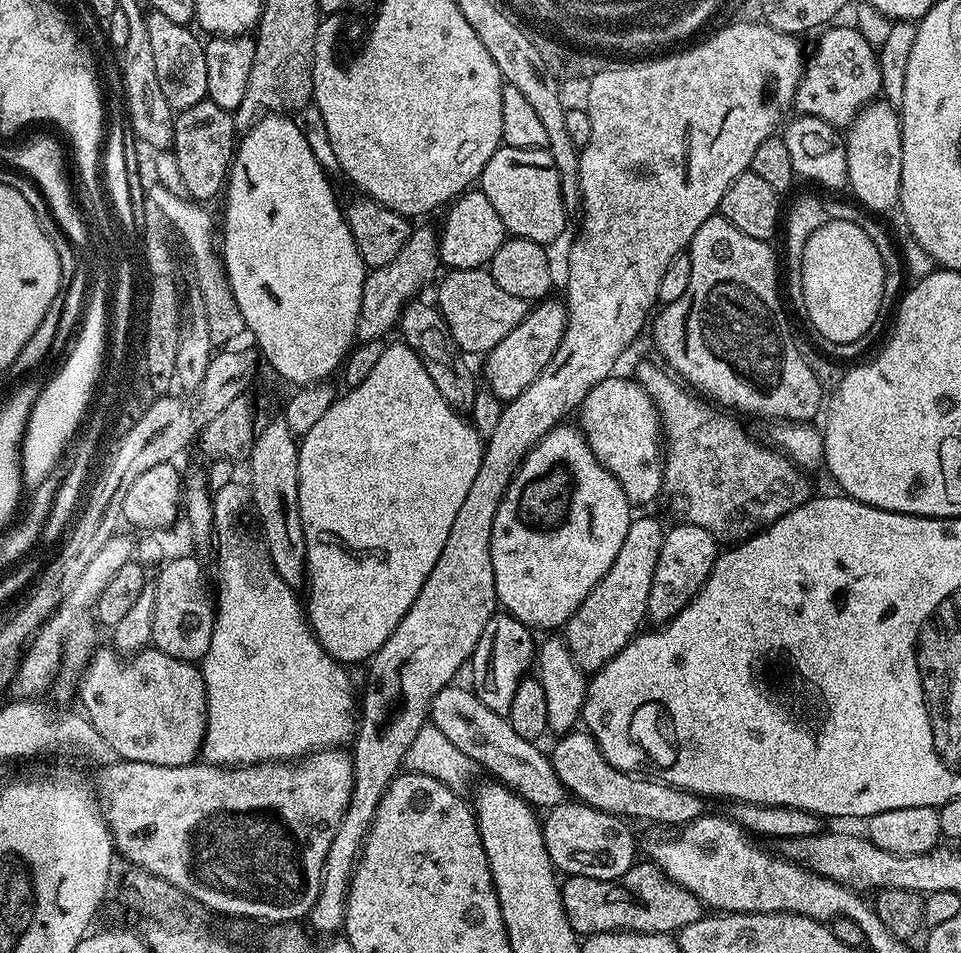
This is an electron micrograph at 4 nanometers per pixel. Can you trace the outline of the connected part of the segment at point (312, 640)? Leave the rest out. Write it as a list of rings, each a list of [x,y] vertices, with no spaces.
[[[234,482],[230,486],[222,486],[212,497],[212,509],[214,510],[214,540],[216,552],[216,588],[214,584],[214,623],[212,637],[208,652],[202,661],[204,685],[206,686],[206,702],[208,703],[208,728],[204,732],[204,747],[202,756],[209,764],[221,766],[243,766],[245,764],[262,764],[265,762],[292,762],[297,758],[303,758],[309,752],[319,752],[321,748],[334,748],[344,746],[353,739],[358,727],[358,700],[352,697],[352,680],[348,677],[349,669],[324,649],[318,642],[312,628],[308,625],[305,609],[296,601],[297,593],[289,588],[286,582],[274,570],[274,566],[268,560],[268,553],[255,539],[251,540],[240,529],[240,515],[250,504],[250,492],[243,483]]]

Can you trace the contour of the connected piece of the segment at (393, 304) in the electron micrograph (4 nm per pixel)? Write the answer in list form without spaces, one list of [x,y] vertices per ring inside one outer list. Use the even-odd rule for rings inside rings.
[[[424,224],[421,228],[412,228],[408,237],[404,239],[402,250],[394,254],[386,266],[371,269],[364,277],[362,286],[362,306],[356,327],[356,340],[385,339],[388,331],[395,329],[400,323],[400,316],[409,302],[415,301],[416,296],[432,279],[437,279],[436,271],[441,271],[440,262],[440,237],[437,229]]]

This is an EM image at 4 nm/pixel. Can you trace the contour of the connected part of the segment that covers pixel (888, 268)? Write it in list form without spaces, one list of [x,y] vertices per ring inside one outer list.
[[[804,196],[801,200],[793,202],[792,209],[789,212],[787,209],[786,219],[782,224],[782,240],[784,236],[784,244],[788,247],[789,272],[788,284],[786,280],[786,296],[789,301],[792,299],[800,302],[804,299],[802,294],[802,270],[800,269],[802,266],[802,248],[806,246],[810,234],[814,234],[814,230],[818,230],[818,226],[826,226],[826,222],[834,222],[835,220],[858,221],[862,230],[866,230],[866,234],[870,234],[870,242],[874,242],[874,246],[878,246],[878,254],[882,254],[882,262],[884,263],[884,299],[888,302],[899,301],[902,289],[905,287],[904,280],[906,281],[901,253],[898,251],[897,245],[896,248],[892,245],[891,234],[876,221],[879,219],[872,214],[864,214],[864,217],[860,217],[861,209],[856,208],[851,208],[850,205],[843,204],[840,200],[823,200],[820,196]]]

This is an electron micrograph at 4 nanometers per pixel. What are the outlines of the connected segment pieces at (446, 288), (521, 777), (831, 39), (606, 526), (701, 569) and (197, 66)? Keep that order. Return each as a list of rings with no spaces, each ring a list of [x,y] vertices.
[[[453,268],[447,275],[444,281],[439,281],[441,284],[435,303],[461,352],[491,352],[498,342],[502,342],[502,338],[510,334],[510,330],[514,330],[514,326],[518,326],[518,322],[527,318],[529,301],[514,298],[514,294],[502,290],[502,286],[494,282],[491,271],[484,268]]]
[[[449,686],[432,700],[430,722],[469,756],[481,769],[489,772],[505,788],[511,788],[537,810],[547,810],[565,803],[566,793],[558,774],[554,774],[551,759],[533,741],[525,740],[514,731],[507,716],[494,714],[484,705],[476,693],[467,687]]]
[[[828,26],[819,33],[816,40],[816,49],[807,53],[804,62],[804,73],[798,82],[796,90],[796,99],[794,108],[797,113],[805,116],[817,116],[826,123],[834,125],[837,130],[847,129],[852,123],[852,119],[863,110],[866,105],[873,103],[880,92],[880,87],[884,84],[884,72],[880,69],[880,60],[876,57],[877,49],[855,26],[848,28],[836,28],[837,26]]]
[[[576,426],[564,427],[551,428],[540,439],[540,443],[534,445],[524,455],[524,461],[516,469],[516,477],[510,482],[510,486],[498,506],[498,514],[494,514],[494,526],[490,534],[490,558],[494,566],[494,586],[499,607],[533,630],[539,630],[539,628],[556,630],[568,623],[569,618],[578,610],[578,606],[582,606],[586,594],[590,594],[590,590],[594,590],[594,586],[604,577],[606,570],[610,570],[614,558],[618,558],[618,550],[622,550],[622,541],[626,538],[626,530],[630,530],[630,522],[634,518],[633,505],[628,503],[623,486],[617,482],[610,470],[606,470],[602,466],[602,462],[598,462],[598,458],[590,450],[588,441],[584,438],[583,431]]]
[[[681,522],[664,533],[662,550],[658,550],[658,566],[654,566],[654,582],[650,582],[647,619],[652,622],[672,620],[700,592],[718,555],[718,542],[710,530]]]
[[[149,11],[146,15],[146,31],[150,37],[150,47],[154,53],[154,74],[158,74],[158,83],[166,102],[174,113],[190,110],[207,97],[206,90],[206,54],[201,37],[191,27],[175,24],[166,18],[166,14]]]

